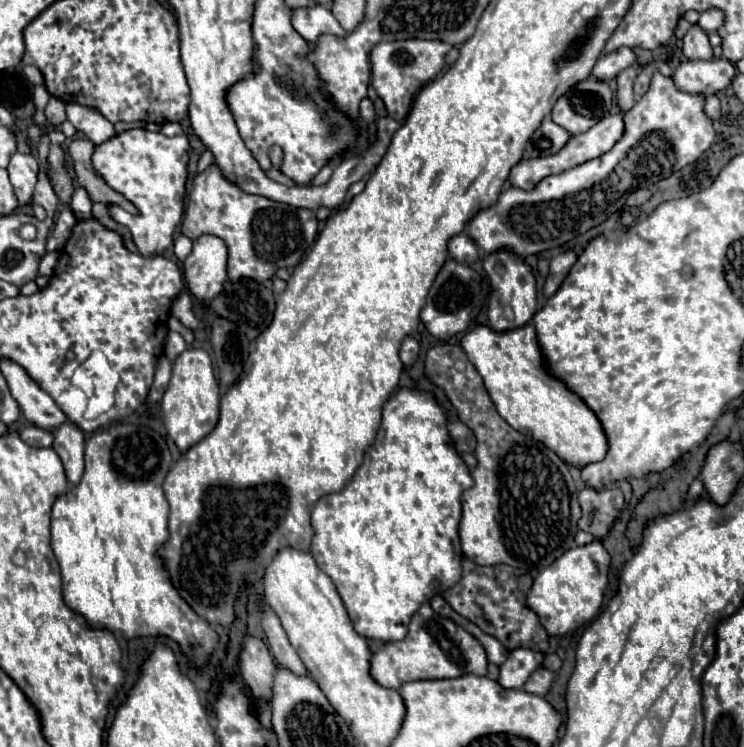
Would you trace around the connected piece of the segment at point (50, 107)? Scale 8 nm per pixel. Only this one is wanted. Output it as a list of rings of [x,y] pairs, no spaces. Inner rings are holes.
[[[51,98],[49,100],[49,104],[47,104],[47,108],[45,108],[45,116],[47,116],[47,120],[51,122],[51,124],[61,124],[67,116],[65,116],[65,102],[63,100],[59,100],[59,98]]]

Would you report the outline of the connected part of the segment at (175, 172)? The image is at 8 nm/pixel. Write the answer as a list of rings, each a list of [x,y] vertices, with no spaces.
[[[133,128],[115,134],[95,148],[93,166],[105,182],[131,202],[149,202],[147,212],[141,210],[139,216],[133,216],[119,206],[109,206],[111,218],[131,230],[133,242],[143,256],[161,254],[173,242],[173,232],[183,217],[187,162],[189,140],[183,134],[169,138],[163,132],[149,132],[147,128]]]

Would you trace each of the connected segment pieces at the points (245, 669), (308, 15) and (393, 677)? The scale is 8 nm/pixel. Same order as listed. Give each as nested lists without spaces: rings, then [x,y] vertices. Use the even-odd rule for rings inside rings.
[[[245,636],[243,650],[239,654],[239,670],[253,696],[271,700],[271,684],[277,668],[273,664],[273,656],[269,654],[261,638]]]
[[[313,6],[313,8],[297,8],[293,12],[293,28],[309,42],[317,44],[319,36],[333,34],[333,36],[345,36],[347,32],[341,28],[341,24],[333,18],[331,10],[325,6]]]
[[[429,604],[421,606],[409,622],[409,632],[401,642],[381,644],[371,656],[371,676],[385,688],[401,688],[403,682],[411,680],[441,680],[459,678],[465,674],[485,676],[487,656],[483,646],[453,620],[439,616]]]

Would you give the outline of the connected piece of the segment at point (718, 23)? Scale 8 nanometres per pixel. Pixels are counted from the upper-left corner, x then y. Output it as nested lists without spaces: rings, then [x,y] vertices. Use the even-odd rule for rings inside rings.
[[[709,8],[701,14],[699,18],[699,26],[705,30],[705,32],[713,32],[713,30],[719,30],[725,22],[725,12],[721,8]]]

